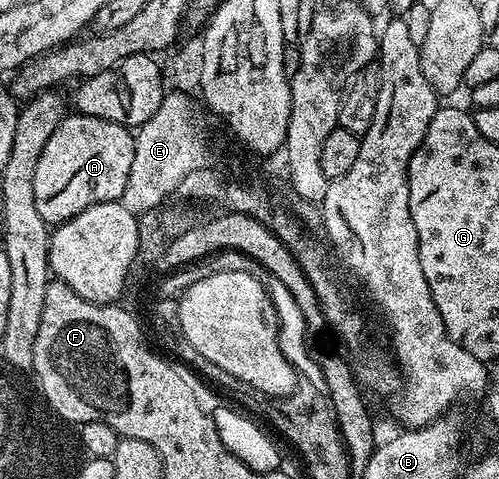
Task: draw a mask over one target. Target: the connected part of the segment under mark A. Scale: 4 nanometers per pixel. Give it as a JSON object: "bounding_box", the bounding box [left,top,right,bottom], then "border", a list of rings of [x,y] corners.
{"bounding_box":[33,113,135,227],"border":[[[75,113],[63,118],[63,122],[49,135],[41,159],[37,159],[37,175],[33,175],[33,195],[37,199],[37,211],[48,226],[54,227],[63,221],[73,219],[81,211],[97,203],[120,200],[129,181],[133,166],[135,139],[132,130],[109,119],[97,119],[84,113]]]}

